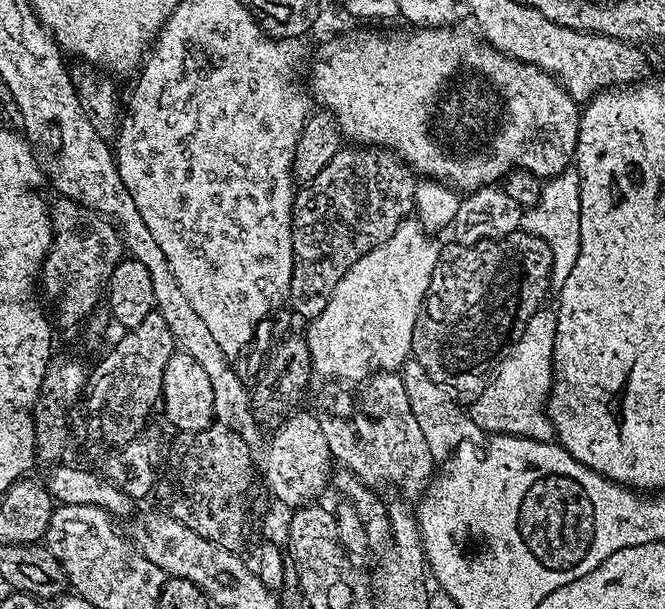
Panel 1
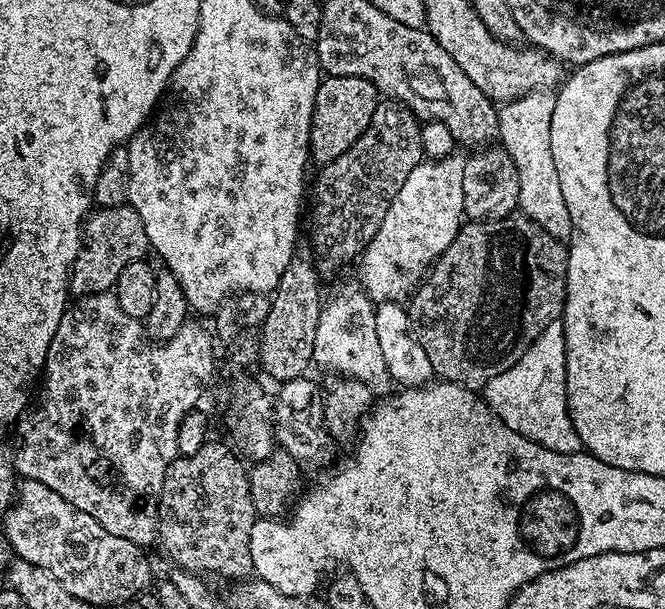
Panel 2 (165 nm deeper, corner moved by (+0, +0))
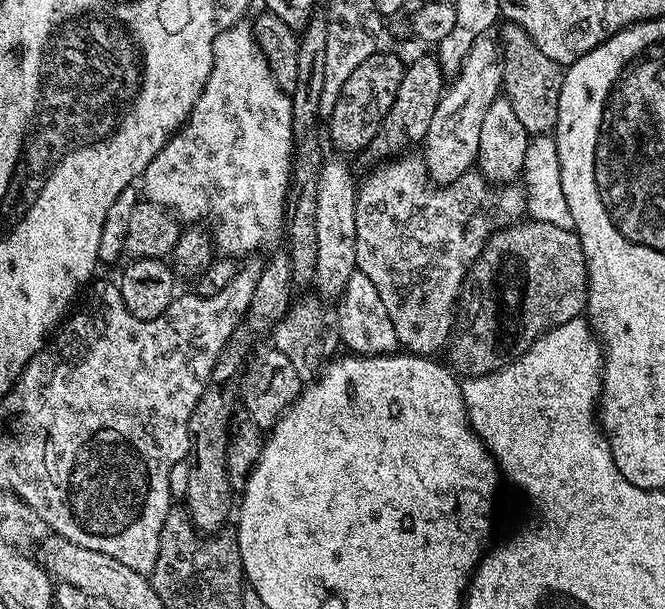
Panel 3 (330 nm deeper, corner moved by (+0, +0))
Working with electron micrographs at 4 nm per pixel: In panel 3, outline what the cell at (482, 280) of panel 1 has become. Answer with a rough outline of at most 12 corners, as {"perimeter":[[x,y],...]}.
{"perimeter":[[572,228],[498,230],[468,269],[447,363],[497,372],[587,309]]}

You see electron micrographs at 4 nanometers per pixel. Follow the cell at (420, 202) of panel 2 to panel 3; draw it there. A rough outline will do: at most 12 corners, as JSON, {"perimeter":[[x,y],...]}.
{"perimeter":[[480,36],[441,92],[422,141],[437,185],[476,164],[502,92],[499,43]]}

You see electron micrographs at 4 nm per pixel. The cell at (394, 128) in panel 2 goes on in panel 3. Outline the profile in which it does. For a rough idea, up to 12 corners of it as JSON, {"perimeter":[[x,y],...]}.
{"perimeter":[[437,57],[404,70],[366,155],[395,158],[419,145],[446,87]]}

